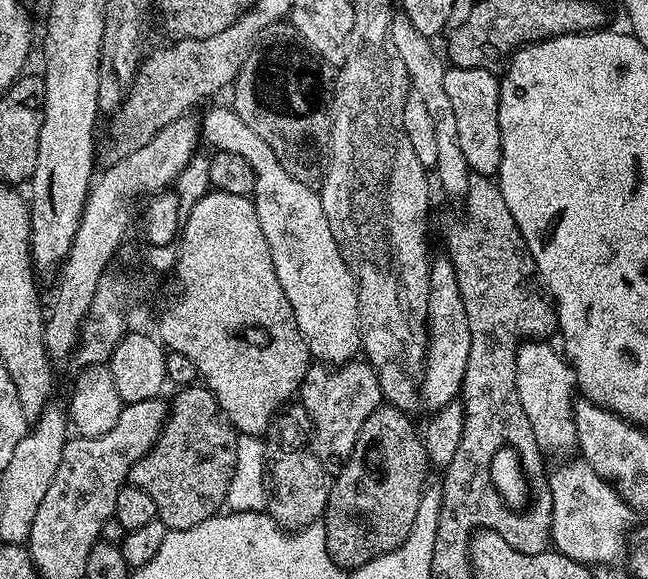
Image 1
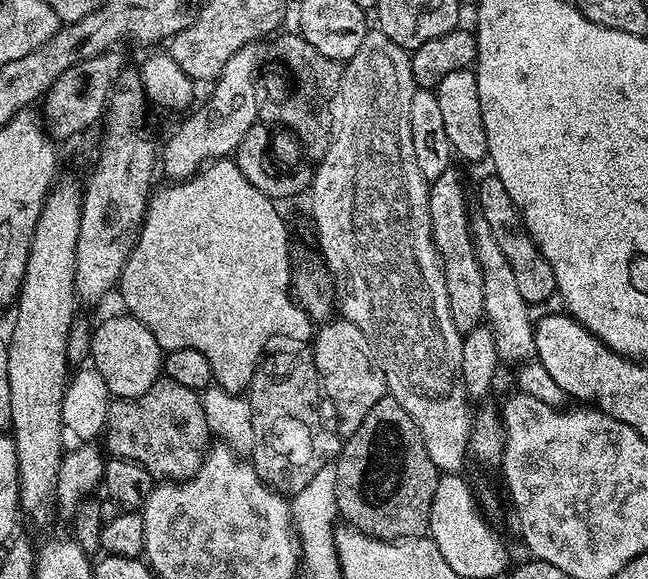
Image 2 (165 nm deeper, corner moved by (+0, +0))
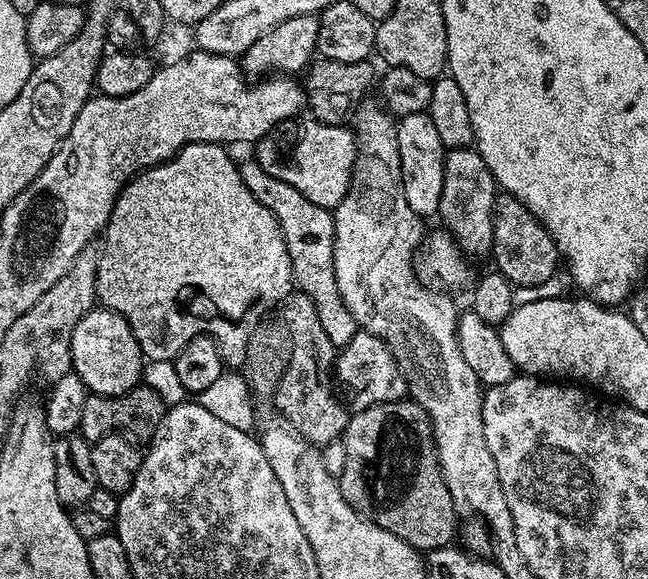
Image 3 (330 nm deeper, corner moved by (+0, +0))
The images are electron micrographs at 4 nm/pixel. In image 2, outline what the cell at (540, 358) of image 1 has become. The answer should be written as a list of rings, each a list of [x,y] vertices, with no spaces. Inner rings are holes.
[[[476,214],[472,216],[472,241],[474,250],[478,254],[480,264],[480,300],[484,303],[484,316],[489,328],[494,334],[494,344],[498,346],[501,361],[519,366],[536,355],[536,329],[534,315],[528,309],[529,297],[522,290],[518,290],[518,278],[514,278],[514,266],[502,254],[502,246],[494,242],[494,234],[490,234],[490,222],[487,216]]]

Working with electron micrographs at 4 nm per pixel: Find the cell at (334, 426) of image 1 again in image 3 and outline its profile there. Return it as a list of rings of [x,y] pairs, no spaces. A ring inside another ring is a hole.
[[[358,330],[345,348],[339,349],[334,365],[334,384],[338,395],[352,412],[361,412],[370,406],[402,400],[408,396],[408,383],[394,354],[374,334]]]

